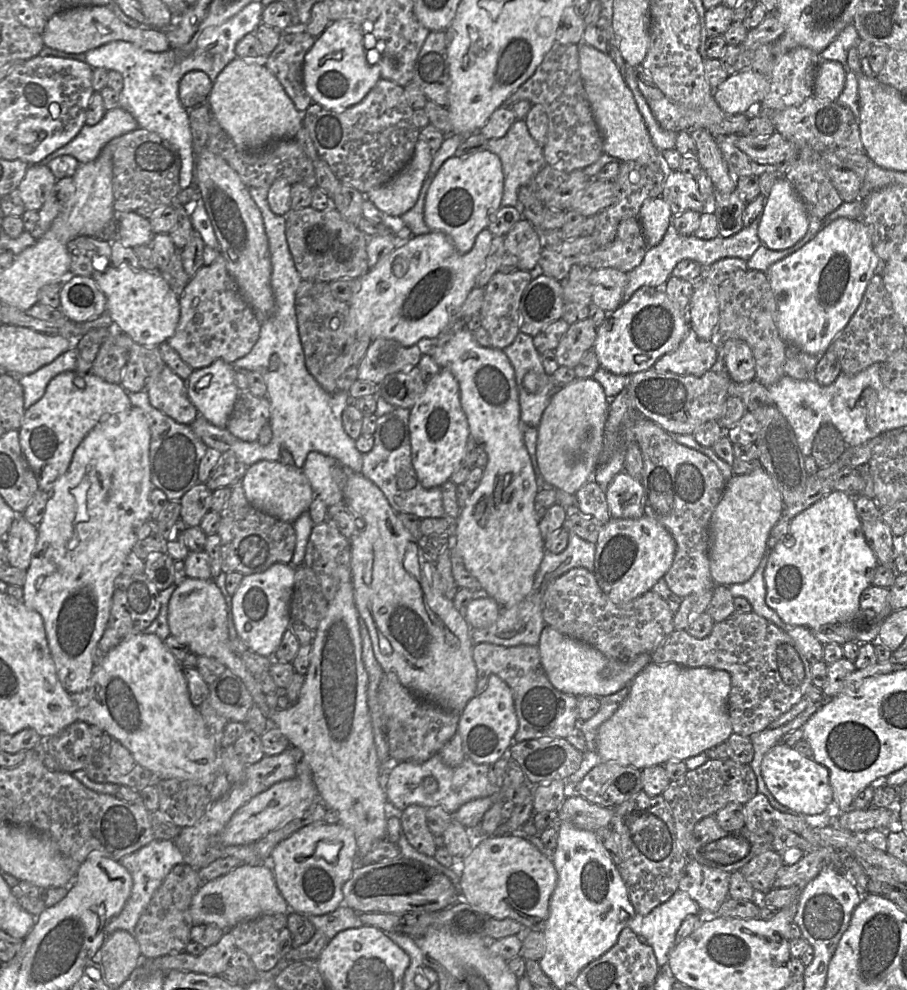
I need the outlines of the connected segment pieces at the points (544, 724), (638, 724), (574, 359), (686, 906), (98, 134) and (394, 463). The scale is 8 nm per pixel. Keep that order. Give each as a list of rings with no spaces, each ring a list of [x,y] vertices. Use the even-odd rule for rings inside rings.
[[[481,643],[473,647],[473,660],[477,669],[475,696],[484,692],[491,675],[500,677],[513,692],[518,718],[514,743],[539,738],[566,739],[570,732],[579,726],[578,697],[562,693],[550,683],[541,663],[538,646],[503,647]]]
[[[676,663],[647,665],[628,685],[629,693],[613,716],[604,722],[598,729],[596,736],[597,753],[601,762],[610,762],[625,767],[643,770],[652,766],[665,766],[669,761],[683,761],[697,756],[708,749],[727,742],[733,734],[732,724],[728,713],[728,699],[731,690],[731,677],[729,673],[714,669],[690,668]]]
[[[592,319],[570,325],[554,351],[559,366],[574,368],[584,354],[591,350],[597,336],[597,327]]]
[[[677,891],[667,902],[647,915],[636,915],[628,925],[636,935],[645,937],[654,950],[660,968],[668,965],[670,952],[676,946],[676,934],[688,916],[701,913],[688,893]]]
[[[121,108],[107,111],[95,125],[84,125],[80,132],[65,146],[50,154],[39,164],[47,165],[62,155],[74,157],[81,165],[98,157],[104,146],[112,139],[138,128],[134,117]]]
[[[397,408],[378,417],[374,448],[363,456],[362,474],[381,489],[396,513],[414,514],[420,519],[443,518],[446,514],[442,502],[442,487],[423,487],[412,464],[410,415],[410,409]]]

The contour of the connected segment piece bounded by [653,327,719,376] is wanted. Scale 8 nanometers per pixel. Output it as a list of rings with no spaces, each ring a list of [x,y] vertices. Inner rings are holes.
[[[689,327],[675,350],[662,356],[653,366],[658,373],[702,376],[711,370],[719,355],[715,340],[702,340]]]

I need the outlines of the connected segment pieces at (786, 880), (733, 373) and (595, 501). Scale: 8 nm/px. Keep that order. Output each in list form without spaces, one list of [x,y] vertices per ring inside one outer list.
[[[805,855],[795,865],[783,866],[778,871],[773,889],[782,889],[791,886],[804,888],[819,875],[823,868],[824,865],[819,857]]]
[[[728,339],[722,342],[721,352],[732,381],[747,383],[755,380],[755,360],[746,342],[739,339]]]
[[[595,481],[588,482],[576,493],[577,506],[585,517],[592,517],[603,525],[611,521],[606,493]]]

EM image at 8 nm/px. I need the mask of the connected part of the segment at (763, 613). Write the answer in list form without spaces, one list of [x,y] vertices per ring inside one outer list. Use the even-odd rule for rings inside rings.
[[[767,547],[758,569],[750,580],[727,587],[734,597],[746,598],[751,603],[754,613],[774,623],[785,632],[788,632],[793,629],[795,625],[785,623],[766,603],[766,583],[764,573],[771,553],[772,551]]]

